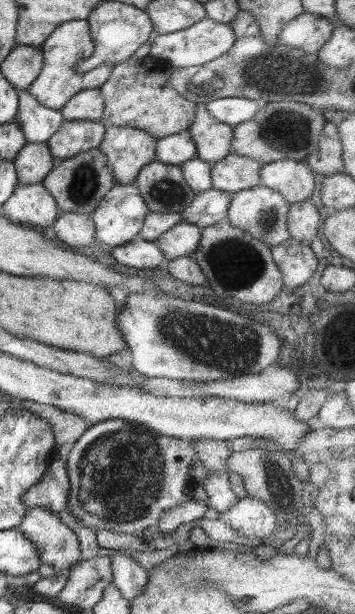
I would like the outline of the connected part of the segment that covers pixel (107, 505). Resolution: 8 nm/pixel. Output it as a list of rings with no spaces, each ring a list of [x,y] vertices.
[[[120,419],[97,422],[66,448],[64,461],[70,484],[66,510],[94,531],[124,532],[138,539],[143,528],[156,526],[164,510],[191,498],[190,491],[195,482],[187,475],[187,465],[195,460],[195,453],[196,448],[190,440],[163,437],[141,423]]]

